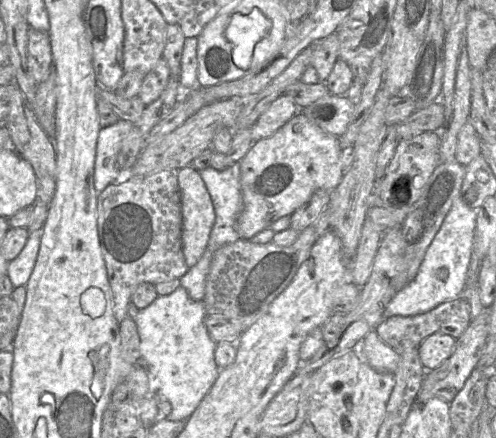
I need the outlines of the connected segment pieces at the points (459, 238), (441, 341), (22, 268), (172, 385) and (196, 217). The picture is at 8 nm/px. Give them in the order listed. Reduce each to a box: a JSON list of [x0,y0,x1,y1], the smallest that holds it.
[[385,196,476,317],[417,333,456,370],[6,229,42,288],[135,286,220,421],[178,166,216,267]]

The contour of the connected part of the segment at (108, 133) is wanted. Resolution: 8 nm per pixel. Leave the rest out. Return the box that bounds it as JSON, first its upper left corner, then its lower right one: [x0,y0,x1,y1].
[94,119,133,193]

